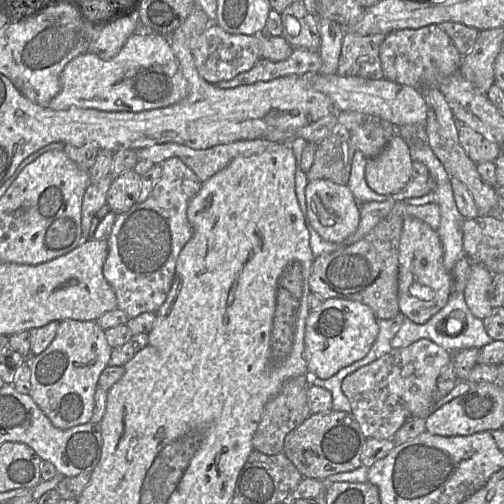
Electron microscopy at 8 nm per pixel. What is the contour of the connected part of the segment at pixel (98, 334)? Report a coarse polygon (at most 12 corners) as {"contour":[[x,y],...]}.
{"contour":[[66,319],[27,358],[30,395],[55,427],[90,422],[112,350]]}

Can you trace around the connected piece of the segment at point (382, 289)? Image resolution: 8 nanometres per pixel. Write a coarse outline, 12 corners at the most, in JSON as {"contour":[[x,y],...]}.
{"contour":[[403,218],[315,257],[309,287],[323,300],[399,312]]}

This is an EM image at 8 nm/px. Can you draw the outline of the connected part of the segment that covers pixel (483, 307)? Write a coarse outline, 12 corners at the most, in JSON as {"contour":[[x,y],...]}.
{"contour":[[470,262],[463,296],[481,320],[493,309],[488,301],[492,275]]}

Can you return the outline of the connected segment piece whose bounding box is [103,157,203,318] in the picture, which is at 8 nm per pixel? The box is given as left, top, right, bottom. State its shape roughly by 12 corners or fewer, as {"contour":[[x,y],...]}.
{"contour":[[163,161],[118,214],[104,278],[129,318],[156,313],[193,235],[203,182]]}

